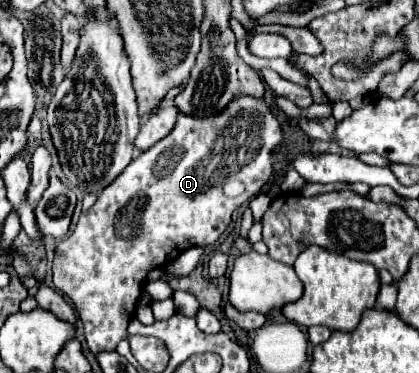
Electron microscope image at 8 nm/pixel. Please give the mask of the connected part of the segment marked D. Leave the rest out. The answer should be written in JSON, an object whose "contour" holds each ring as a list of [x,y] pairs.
{"contour":[[[252,95],[234,99],[212,119],[178,115],[174,131],[140,153],[116,181],[100,193],[92,209],[80,215],[74,233],[60,241],[54,251],[52,273],[54,287],[76,305],[84,323],[88,349],[94,355],[114,351],[118,341],[126,337],[126,327],[134,317],[132,309],[138,309],[138,299],[146,285],[146,271],[168,263],[168,257],[176,257],[190,247],[216,243],[230,225],[232,213],[264,191],[272,175],[272,153],[282,143],[282,137],[282,125],[272,115],[270,105]]]}

